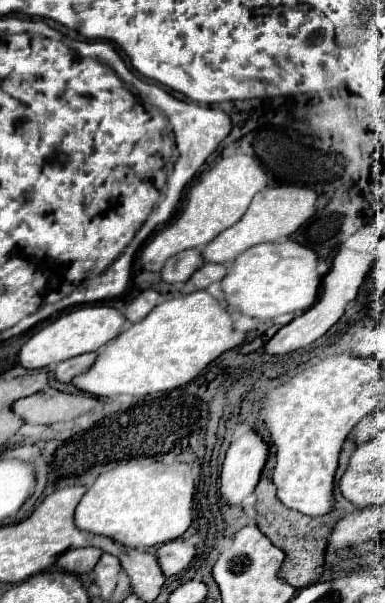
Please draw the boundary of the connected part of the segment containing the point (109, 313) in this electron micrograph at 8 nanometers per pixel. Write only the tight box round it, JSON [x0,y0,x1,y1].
[19,306,125,370]

